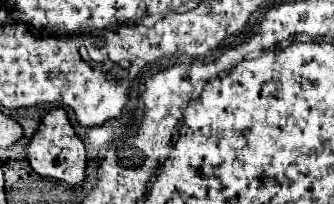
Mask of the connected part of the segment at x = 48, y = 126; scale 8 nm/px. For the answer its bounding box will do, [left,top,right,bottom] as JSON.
[28,107,88,185]

